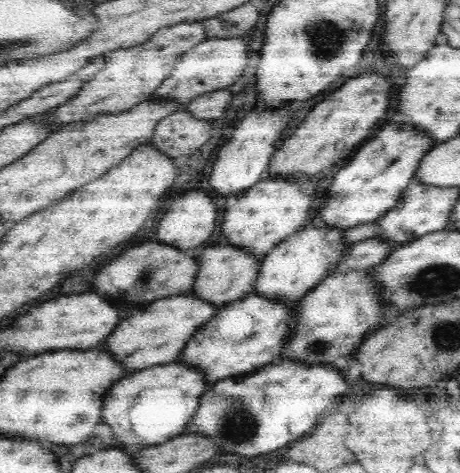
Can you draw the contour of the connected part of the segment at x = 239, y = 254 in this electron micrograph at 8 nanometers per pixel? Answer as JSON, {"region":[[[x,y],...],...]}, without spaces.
{"region":[[[230,243],[206,246],[198,257],[198,274],[191,292],[196,298],[219,307],[242,299],[254,291],[261,259],[262,256],[256,256]]]}

